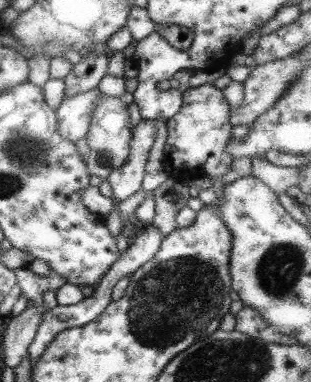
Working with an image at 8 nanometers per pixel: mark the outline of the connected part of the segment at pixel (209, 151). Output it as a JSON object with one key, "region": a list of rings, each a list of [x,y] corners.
{"region":[[[203,84],[182,91],[182,104],[176,114],[166,119],[166,140],[161,163],[168,176],[189,179],[211,176],[229,178],[232,159],[224,153],[230,138],[230,107],[222,90],[212,84]]]}

